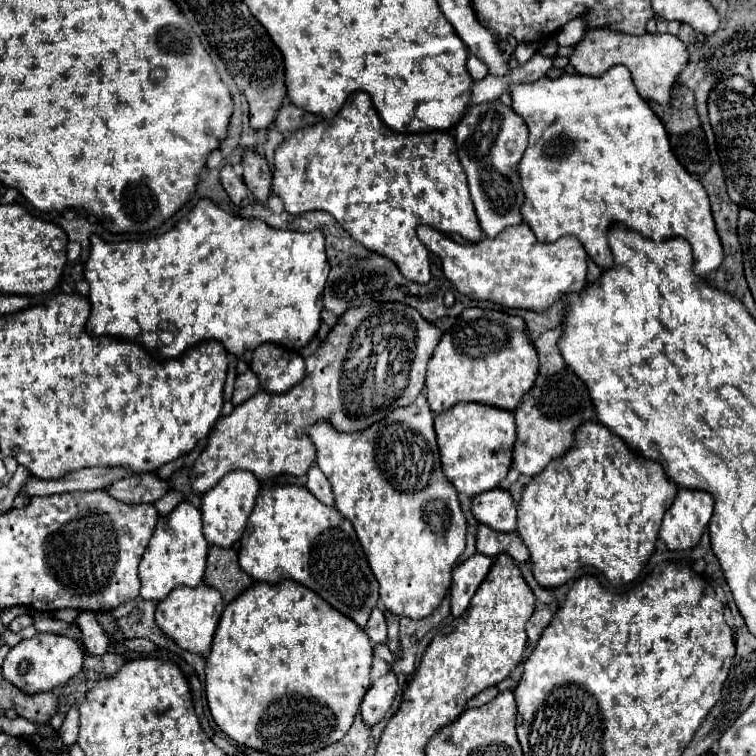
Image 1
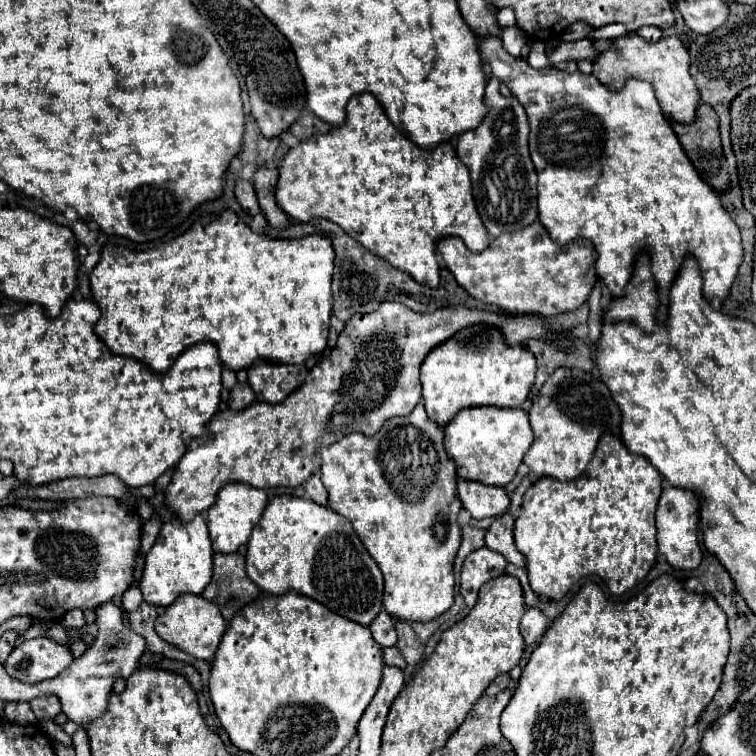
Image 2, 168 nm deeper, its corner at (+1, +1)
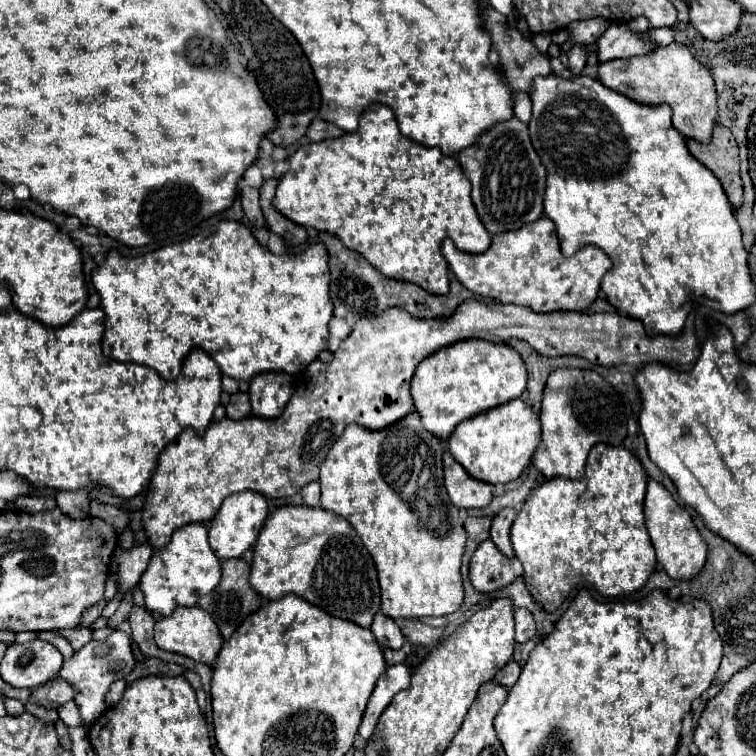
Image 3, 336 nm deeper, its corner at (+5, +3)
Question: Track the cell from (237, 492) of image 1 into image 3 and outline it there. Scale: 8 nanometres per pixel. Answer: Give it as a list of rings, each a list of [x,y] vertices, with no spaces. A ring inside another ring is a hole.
[[[244,491],[240,495],[230,495],[224,499],[220,511],[208,521],[208,537],[210,547],[218,559],[240,557],[246,549],[250,549],[262,529],[262,523],[268,515],[268,499],[264,495],[256,495],[256,491]]]

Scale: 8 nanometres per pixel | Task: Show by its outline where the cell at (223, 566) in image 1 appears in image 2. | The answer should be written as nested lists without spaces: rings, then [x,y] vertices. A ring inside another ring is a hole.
[[[240,553],[214,555],[214,575],[202,597],[218,605],[226,623],[248,603],[260,597],[260,589],[246,575],[246,561]]]

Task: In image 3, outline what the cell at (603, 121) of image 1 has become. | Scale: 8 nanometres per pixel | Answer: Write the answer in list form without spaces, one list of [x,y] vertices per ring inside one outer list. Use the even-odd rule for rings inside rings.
[[[556,73],[536,77],[530,99],[530,139],[548,171],[544,215],[554,221],[566,257],[584,245],[596,245],[612,259],[614,267],[604,275],[602,291],[616,309],[640,319],[648,335],[654,337],[682,331],[694,305],[736,313],[754,303],[748,255],[742,247],[734,207],[728,203],[720,181],[690,155],[682,133],[670,121],[672,111],[666,103],[636,103],[586,75],[570,79],[570,91],[564,87],[562,101],[562,77]]]

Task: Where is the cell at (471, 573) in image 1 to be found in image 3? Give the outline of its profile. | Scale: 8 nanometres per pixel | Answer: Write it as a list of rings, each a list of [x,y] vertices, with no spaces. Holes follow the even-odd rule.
[[[484,541],[478,545],[470,559],[470,583],[478,593],[496,591],[514,581],[514,573],[510,569],[510,561],[500,555],[492,541]]]

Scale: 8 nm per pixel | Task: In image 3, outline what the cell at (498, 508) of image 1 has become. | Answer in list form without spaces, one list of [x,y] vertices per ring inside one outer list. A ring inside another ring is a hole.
[[[444,453],[444,485],[452,505],[458,509],[486,507],[494,499],[494,485],[470,477],[450,453]]]

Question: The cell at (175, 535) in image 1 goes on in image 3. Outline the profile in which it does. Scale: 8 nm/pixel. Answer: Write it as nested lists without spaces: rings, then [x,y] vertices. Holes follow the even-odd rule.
[[[188,523],[180,527],[168,545],[152,553],[150,565],[140,579],[146,607],[158,615],[170,615],[178,605],[196,605],[220,581],[220,559],[208,545],[208,529],[204,523]]]

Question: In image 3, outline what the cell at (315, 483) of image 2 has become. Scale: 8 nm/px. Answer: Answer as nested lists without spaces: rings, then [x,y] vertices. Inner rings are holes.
[[[318,481],[308,483],[308,485],[300,491],[300,495],[304,497],[304,503],[306,503],[306,505],[318,507],[318,505],[320,505],[320,483],[318,483]]]

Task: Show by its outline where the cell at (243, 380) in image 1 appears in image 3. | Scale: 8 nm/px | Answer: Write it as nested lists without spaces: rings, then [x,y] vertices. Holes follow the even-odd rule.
[[[234,393],[230,395],[230,401],[226,405],[226,417],[230,419],[242,419],[250,415],[250,401],[246,393]]]

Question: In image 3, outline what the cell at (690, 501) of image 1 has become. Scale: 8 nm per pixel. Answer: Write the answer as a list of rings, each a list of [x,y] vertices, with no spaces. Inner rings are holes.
[[[650,481],[648,489],[646,489],[646,499],[644,499],[644,517],[646,517],[646,527],[650,533],[652,545],[656,549],[658,563],[664,567],[664,571],[672,579],[694,577],[704,567],[706,543],[702,541],[700,533],[696,531],[696,527],[692,523],[692,515],[672,499],[670,491],[664,485]]]

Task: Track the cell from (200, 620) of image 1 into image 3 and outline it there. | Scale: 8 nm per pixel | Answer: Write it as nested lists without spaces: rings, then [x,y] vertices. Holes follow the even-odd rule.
[[[176,607],[168,617],[162,617],[156,621],[154,627],[154,639],[156,645],[164,651],[186,655],[194,661],[214,665],[218,651],[222,647],[222,635],[208,611],[202,611],[200,607]]]

